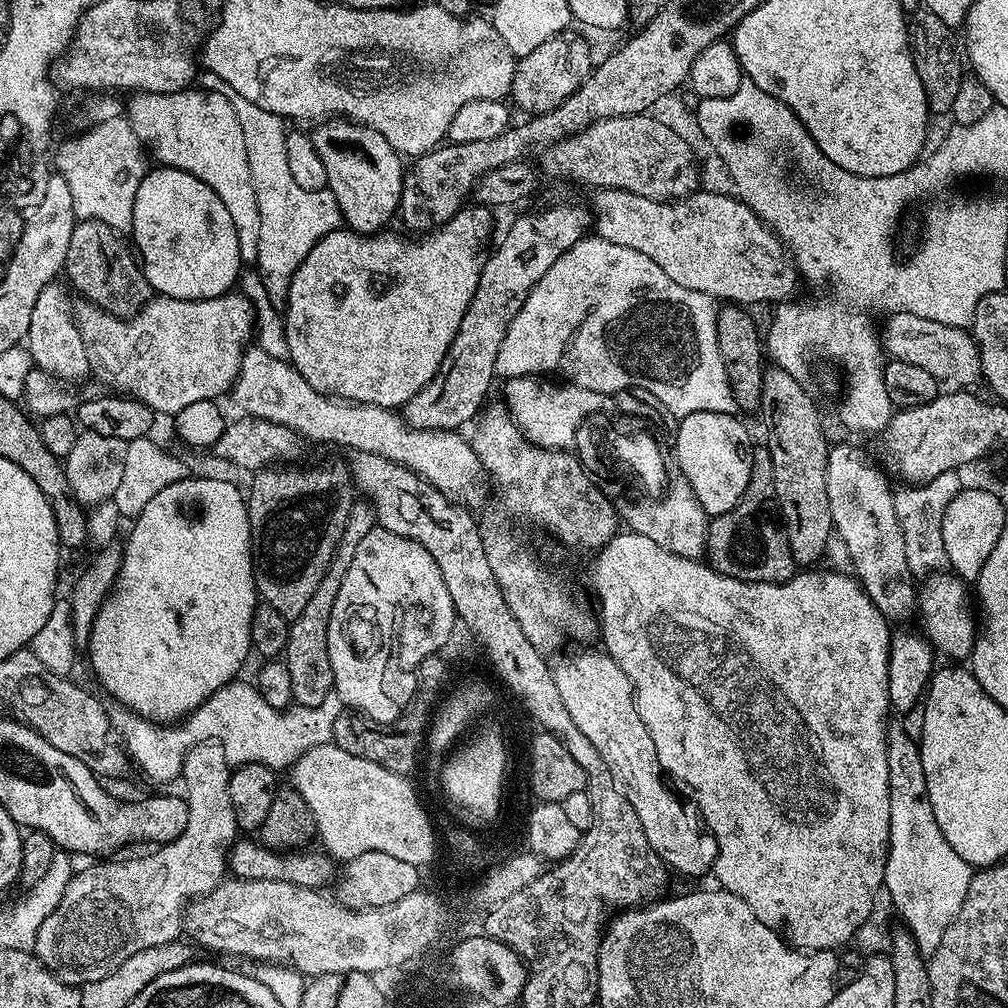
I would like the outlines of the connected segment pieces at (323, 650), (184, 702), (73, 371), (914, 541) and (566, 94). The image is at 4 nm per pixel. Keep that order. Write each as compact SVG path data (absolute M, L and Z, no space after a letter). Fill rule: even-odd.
M314 590L314 598L310 598L310 602L303 607L302 614L289 623L289 640L284 661L292 680L293 701L298 706L312 708L318 706L326 694L333 690L333 667L330 666L328 631L330 614L334 610L334 598L338 598L338 592Z
M189 475L187 480L158 490L146 502L146 510L135 516L133 524L136 525L128 536L128 545L122 548L120 575L89 632L88 654L101 686L120 706L124 703L120 684L136 684L136 676L148 672L148 660L152 660L152 676L156 676L156 660L160 660L160 676L164 672L176 672L176 722L180 722L242 672L239 668L224 668L220 672L220 668L212 668L216 664L212 656L188 656L188 652L248 654L252 647L251 622L258 593L246 496L230 482ZM164 660L172 660L176 668L168 668Z
M60 282L47 284L34 302L34 314L30 314L30 330L26 337L26 349L31 356L31 363L46 374L58 376L65 382L76 382L91 373L92 367L87 362L86 346L82 334L78 334L73 301L68 301L64 293L65 285Z
M959 471L939 474L932 481L917 483L915 486L904 486L895 493L896 513L902 526L902 534L906 542L906 562L914 574L936 574L948 568L946 546L942 546L942 518L946 514L946 506L962 487Z
M565 30L551 36L549 40L542 42L542 46L537 46L535 50L530 50L530 54L517 59L510 100L524 114L549 112L562 106L562 102L566 102L566 98L570 98L570 94L574 94L574 90L578 90L578 86L582 86L584 79L592 73L592 48L578 33L572 31Z

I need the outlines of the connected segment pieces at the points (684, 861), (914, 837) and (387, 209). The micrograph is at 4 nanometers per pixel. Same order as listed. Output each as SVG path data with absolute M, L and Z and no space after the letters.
M599 651L576 652L573 656L566 657L560 665L555 665L552 677L558 686L558 694L562 694L562 702L566 710L570 710L570 718L574 718L574 726L578 726L578 730L582 730L582 734L586 734L586 738L594 742L594 750L602 754L602 762L606 762L617 784L628 795L628 800L638 814L638 822L642 822L642 830L646 830L646 842L650 842L650 846L663 858L669 869L676 871L677 868L684 876L703 877L704 864L715 865L716 844L708 844L708 840L696 840L696 836L692 836L692 828L688 828L688 820L684 820L684 815L689 809L676 801L676 796L668 789L666 780L656 780L656 776L662 771L660 759L650 732L643 725L636 709L636 696L631 679L612 660L607 651Z
M888 724L888 741L886 742L886 766L890 770L890 824L889 846L886 858L883 887L892 895L892 904L901 916L903 927L914 934L914 942L918 942L918 950L925 958L931 958L940 949L942 934L954 922L958 910L962 910L962 902L970 890L973 865L958 858L954 846L946 842L942 830L938 830L938 818L934 818L934 806L930 806L930 798L926 794L926 774L922 774L922 758L920 745L900 724Z
M328 118L317 123L315 128L316 133L312 132L310 137L328 175L327 191L336 195L343 223L351 231L361 234L376 234L387 229L400 206L400 191L404 185L406 171L402 160L372 160L372 136L377 136L378 130L368 128L364 124L356 124L353 120L343 118Z

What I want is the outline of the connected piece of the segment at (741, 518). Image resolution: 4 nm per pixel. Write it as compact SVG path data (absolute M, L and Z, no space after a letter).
M757 447L753 451L750 482L734 510L709 519L706 560L715 572L742 582L785 584L797 575L798 565L794 562L788 537L778 519L774 466L767 447Z

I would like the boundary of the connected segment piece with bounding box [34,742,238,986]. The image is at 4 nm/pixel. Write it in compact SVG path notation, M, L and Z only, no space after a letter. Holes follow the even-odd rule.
M217 743L196 744L184 756L184 771L182 773L182 784L188 787L186 791L186 799L188 802L188 817L186 818L186 830L182 830L182 834L176 840L170 843L157 847L152 850L149 856L136 856L133 860L116 860L120 858L112 858L107 862L92 862L89 868L84 868L73 875L72 881L66 887L66 892L62 895L62 900L59 902L57 908L44 922L37 932L37 942L34 949L34 955L39 958L46 968L49 968L63 984L70 984L79 986L81 984L97 984L102 978L106 978L110 974L114 974L114 970L118 970L118 966L122 966L122 962L126 962L126 958L134 958L134 954L138 954L142 950L150 950L154 946L162 946L163 944L170 944L179 941L182 936L182 929L186 924L186 909L189 903L197 899L198 891L196 892L196 884L192 881L192 876L204 876L204 885L202 886L204 892L214 890L222 881L226 879L226 873L229 871L228 853L232 851L233 844L238 839L238 829L236 826L236 819L234 818L234 806L230 802L230 778L232 772L230 765L227 762L226 754L223 753L222 746ZM68 948L77 948L80 953L77 954L76 969L71 972L68 967L71 966L72 952Z

